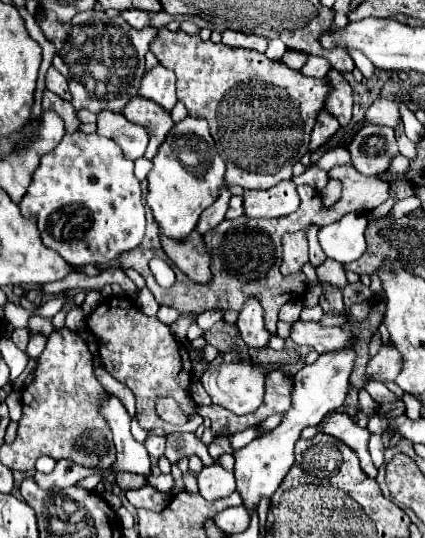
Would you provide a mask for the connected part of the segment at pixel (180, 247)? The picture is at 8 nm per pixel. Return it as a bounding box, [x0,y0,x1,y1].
[161,232,213,284]

